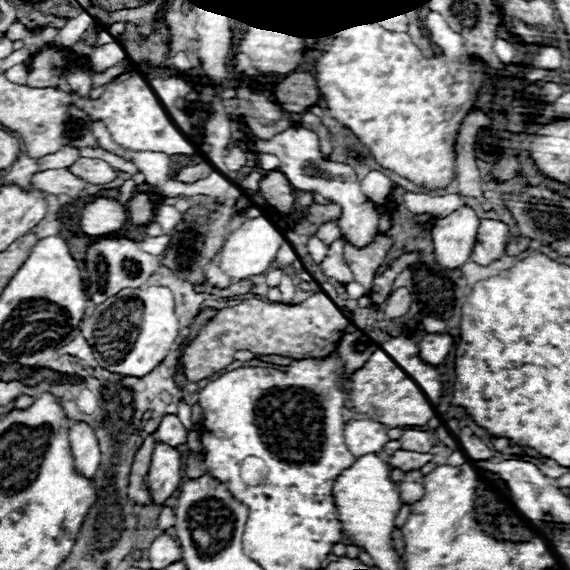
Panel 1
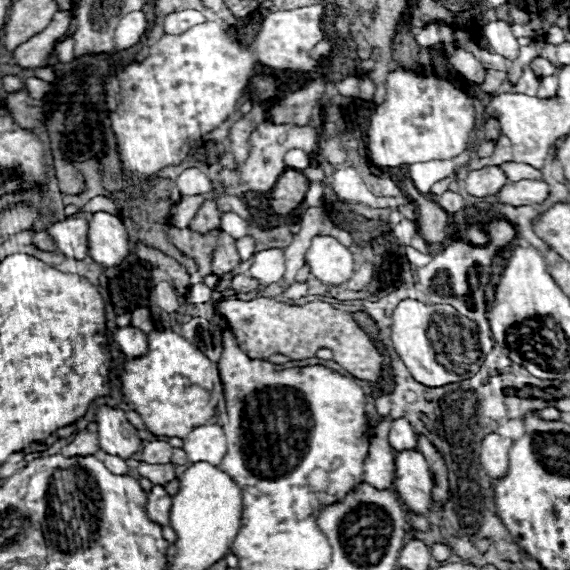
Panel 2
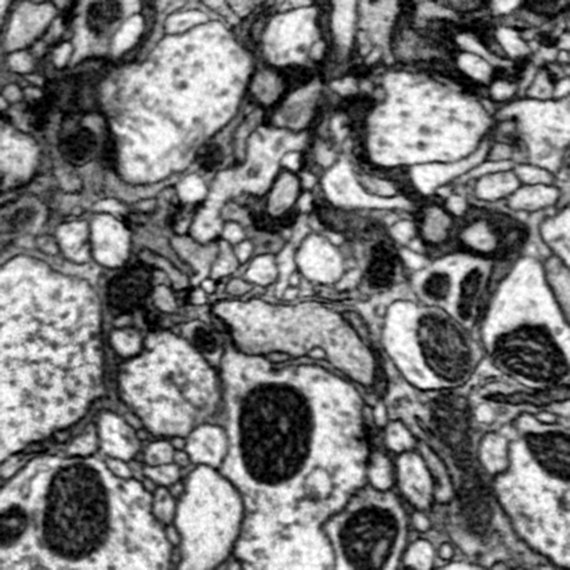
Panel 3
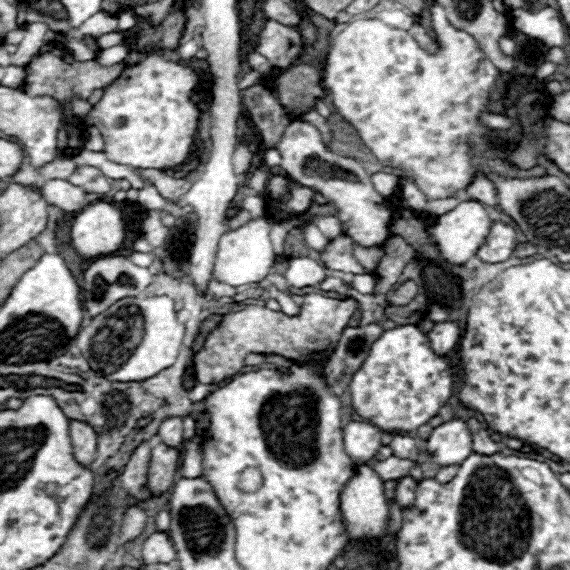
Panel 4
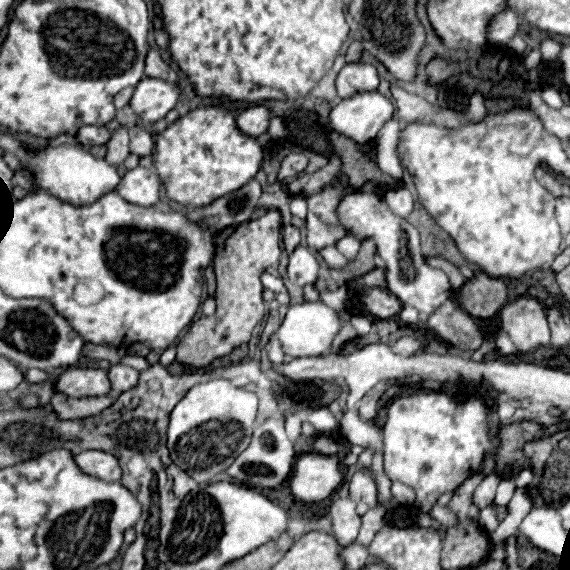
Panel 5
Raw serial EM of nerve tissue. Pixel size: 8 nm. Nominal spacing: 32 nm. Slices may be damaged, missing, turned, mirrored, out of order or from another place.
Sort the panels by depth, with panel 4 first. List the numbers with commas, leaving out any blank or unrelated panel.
4, 5, 1, 3, 2

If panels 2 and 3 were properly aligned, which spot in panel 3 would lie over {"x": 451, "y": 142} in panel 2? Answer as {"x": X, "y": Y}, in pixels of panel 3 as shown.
{"x": 459, "y": 145}

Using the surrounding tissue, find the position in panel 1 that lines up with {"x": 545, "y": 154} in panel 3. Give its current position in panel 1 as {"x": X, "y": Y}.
{"x": 42, "y": 142}

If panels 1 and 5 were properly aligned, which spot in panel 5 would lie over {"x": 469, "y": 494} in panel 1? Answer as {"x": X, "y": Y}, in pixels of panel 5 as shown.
{"x": 87, "y": 82}

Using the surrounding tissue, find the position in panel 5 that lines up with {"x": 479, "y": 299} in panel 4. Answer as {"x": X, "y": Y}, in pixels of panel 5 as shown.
{"x": 298, "y": 90}

